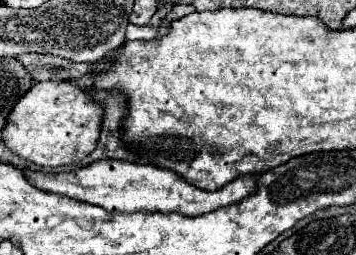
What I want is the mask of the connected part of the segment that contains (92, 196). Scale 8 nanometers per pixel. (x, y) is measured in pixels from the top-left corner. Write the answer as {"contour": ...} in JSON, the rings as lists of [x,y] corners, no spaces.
{"contour":[[[100,160],[86,168],[72,170],[72,172],[58,172],[58,174],[44,174],[34,172],[30,168],[24,168],[24,174],[28,182],[32,182],[36,188],[42,188],[52,194],[68,196],[78,202],[102,206],[108,212],[162,212],[162,214],[184,214],[184,216],[200,216],[214,212],[224,206],[238,204],[246,196],[256,192],[256,176],[246,174],[236,178],[234,182],[226,184],[222,190],[200,190],[194,184],[180,178],[180,174],[158,168],[158,166],[146,166],[146,164],[132,164],[122,160]]]}

